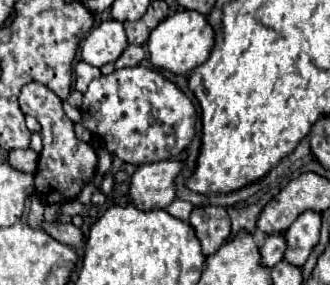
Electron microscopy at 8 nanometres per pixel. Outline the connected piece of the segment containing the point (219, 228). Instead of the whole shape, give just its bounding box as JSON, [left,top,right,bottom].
[189,206,231,256]

